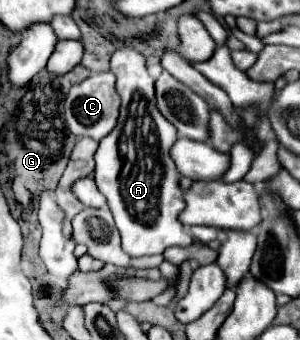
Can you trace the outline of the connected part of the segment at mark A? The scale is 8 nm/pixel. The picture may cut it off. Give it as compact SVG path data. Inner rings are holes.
M123 47L113 53L111 71L117 77L117 91L123 103L115 129L105 139L101 139L99 149L95 153L95 183L105 195L109 209L115 217L117 229L123 239L123 251L129 257L137 259L145 255L161 255L167 247L173 245L187 247L193 243L193 237L185 233L185 227L177 219L177 215L183 211L183 193L179 189L179 173L169 157L169 149L175 143L177 133L175 127L155 107L155 79L147 73L145 57L133 47Z

